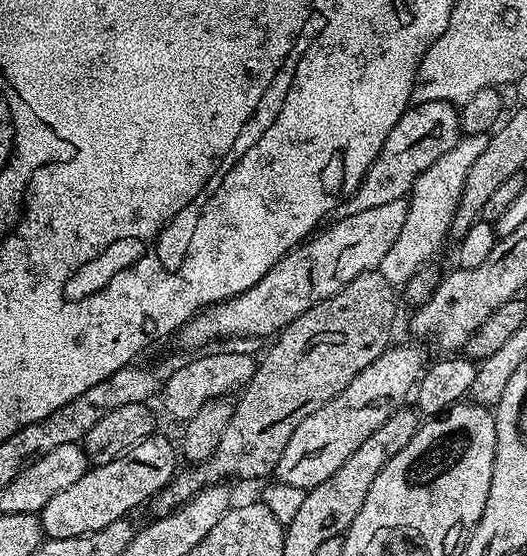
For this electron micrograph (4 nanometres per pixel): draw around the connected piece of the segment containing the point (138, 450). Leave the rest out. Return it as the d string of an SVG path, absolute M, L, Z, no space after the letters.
M155 435L132 447L122 457L112 459L103 465L87 468L86 473L80 475L76 483L72 483L72 487L67 487L64 491L60 491L60 495L52 495L52 499L48 499L48 503L40 514L43 534L49 539L72 539L85 533L95 533L106 529L108 523L113 521L123 520L137 505L145 506L172 480L176 472L174 453L176 457L175 442L173 445L168 438Z

